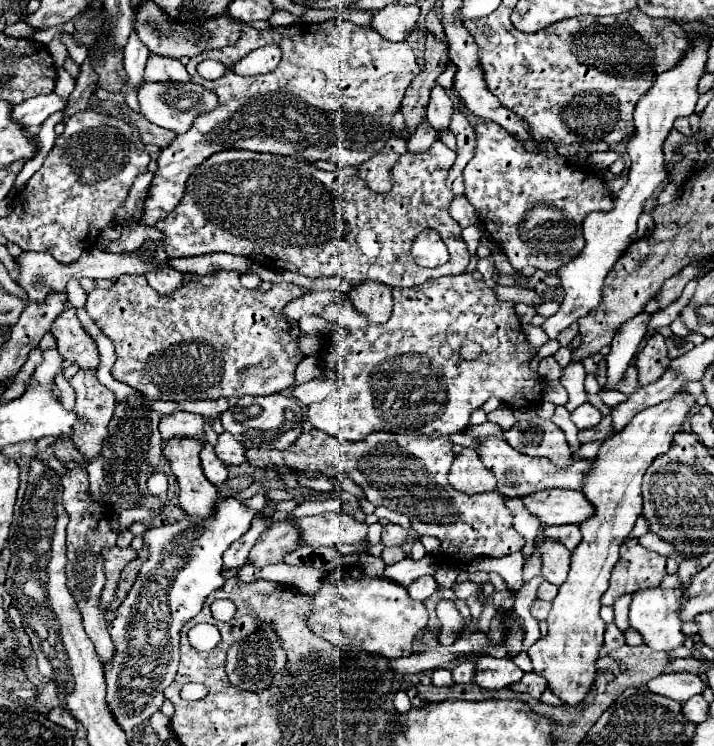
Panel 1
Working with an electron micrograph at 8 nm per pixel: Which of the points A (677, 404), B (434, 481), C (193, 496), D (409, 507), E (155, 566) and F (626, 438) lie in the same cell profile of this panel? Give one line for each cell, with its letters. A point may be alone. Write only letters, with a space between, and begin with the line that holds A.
A F
B D
C
E

